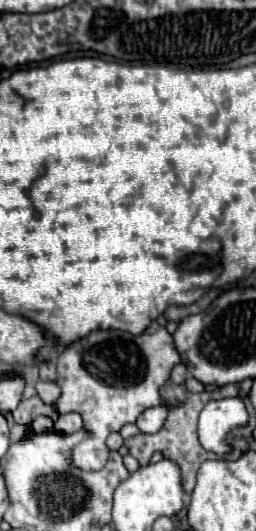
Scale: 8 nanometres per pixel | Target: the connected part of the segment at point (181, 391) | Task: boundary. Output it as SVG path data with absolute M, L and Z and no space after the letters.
M167 382L161 390L163 394L163 400L169 408L169 416L167 416L167 422L163 424L163 428L157 432L157 434L137 434L137 436L131 436L125 440L125 446L129 448L129 454L137 458L139 466L147 466L149 464L149 458L153 452L161 452L163 458L167 460L173 460L179 468L181 468L181 478L183 478L183 492L185 496L189 498L189 494L193 492L195 488L195 476L197 476L197 470L201 466L201 462L209 460L209 458L219 458L215 456L213 452L207 452L199 440L197 440L197 416L199 412L203 410L203 406L209 402L209 400L221 400L221 398L229 398L231 394L239 394L239 384L227 384L215 392L201 392L201 394L193 394L189 392L185 386L181 384L173 384L173 382Z

